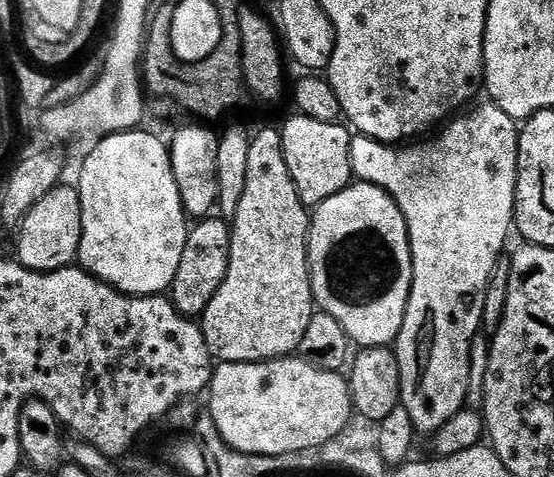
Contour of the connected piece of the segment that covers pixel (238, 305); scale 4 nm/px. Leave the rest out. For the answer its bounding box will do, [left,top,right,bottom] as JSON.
[201,128,317,363]

